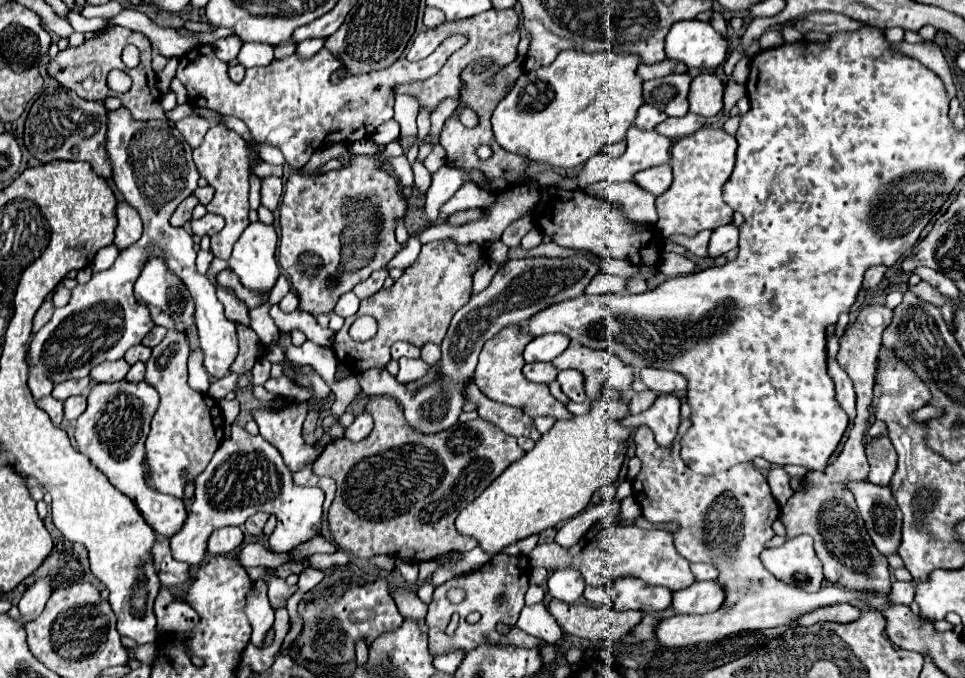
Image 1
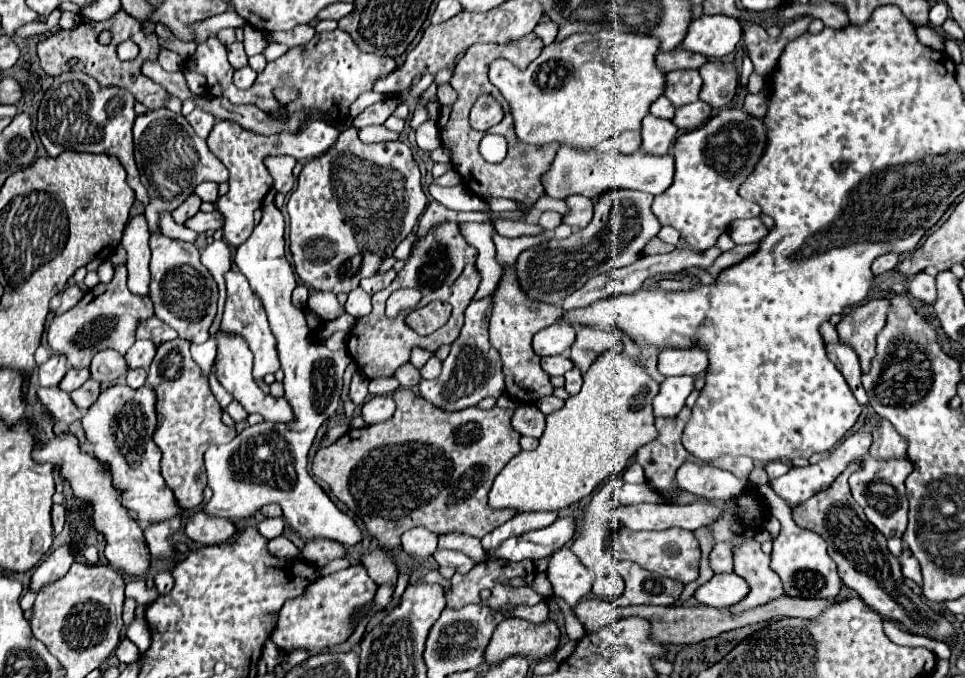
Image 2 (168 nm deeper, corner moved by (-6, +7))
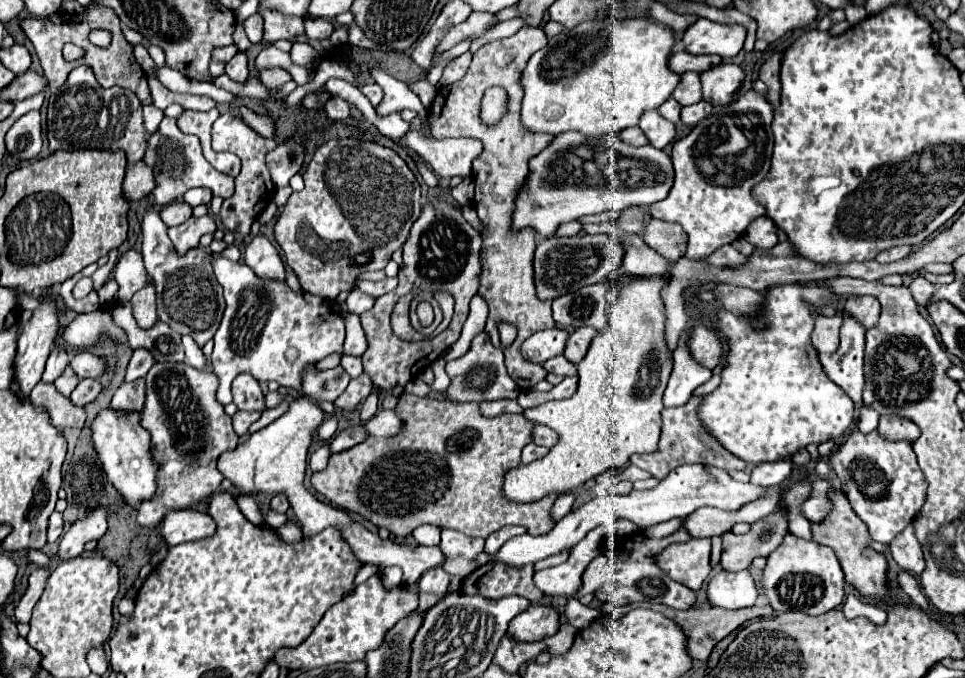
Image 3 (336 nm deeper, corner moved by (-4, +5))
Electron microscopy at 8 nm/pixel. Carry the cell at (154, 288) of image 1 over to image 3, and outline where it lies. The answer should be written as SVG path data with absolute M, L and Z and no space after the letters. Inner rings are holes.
M149 211L141 223L143 229L143 261L149 277L155 281L157 289L157 315L163 323L173 327L179 335L191 335L195 343L203 345L213 339L223 311L223 287L217 283L211 267L211 255L203 249L191 249L187 255L179 255L167 235L167 225L161 221L157 211Z

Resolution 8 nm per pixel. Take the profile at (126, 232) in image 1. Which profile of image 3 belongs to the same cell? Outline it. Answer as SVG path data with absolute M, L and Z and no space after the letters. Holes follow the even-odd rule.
M153 285L143 287L141 291L137 291L131 299L133 305L133 315L139 323L141 329L149 329L153 327L153 323L157 323L157 311L155 311L155 289Z

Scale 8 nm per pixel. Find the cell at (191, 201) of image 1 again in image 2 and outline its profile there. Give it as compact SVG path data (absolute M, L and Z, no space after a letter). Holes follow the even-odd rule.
M189 195L175 211L173 211L173 219L175 223L185 223L189 217L193 217L195 213L199 213L199 205L201 205L201 199L199 195Z

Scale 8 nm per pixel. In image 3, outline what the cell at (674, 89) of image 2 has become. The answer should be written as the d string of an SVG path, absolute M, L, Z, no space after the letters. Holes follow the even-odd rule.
M683 73L681 83L673 91L673 99L677 99L681 105L693 105L693 103L701 101L699 73Z

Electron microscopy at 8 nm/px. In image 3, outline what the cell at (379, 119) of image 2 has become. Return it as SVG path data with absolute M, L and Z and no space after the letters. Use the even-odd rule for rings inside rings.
M379 67L369 69L369 73L371 73L373 81L375 81L377 85L381 85L383 91L385 91L385 99L383 99L383 101L379 103L379 107L377 107L377 111L379 111L381 115L393 113L393 111L401 111L401 109L415 109L417 115L425 119L425 127L427 127L427 109L423 107L423 103L419 101L419 97L407 87L407 83L397 81L395 77L387 75L387 73L385 73L383 69L379 69Z

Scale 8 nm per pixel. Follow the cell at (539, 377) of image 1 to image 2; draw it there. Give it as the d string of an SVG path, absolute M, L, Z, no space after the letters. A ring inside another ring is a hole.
M553 355L553 357L541 357L541 367L547 375L565 375L573 363L567 355Z

